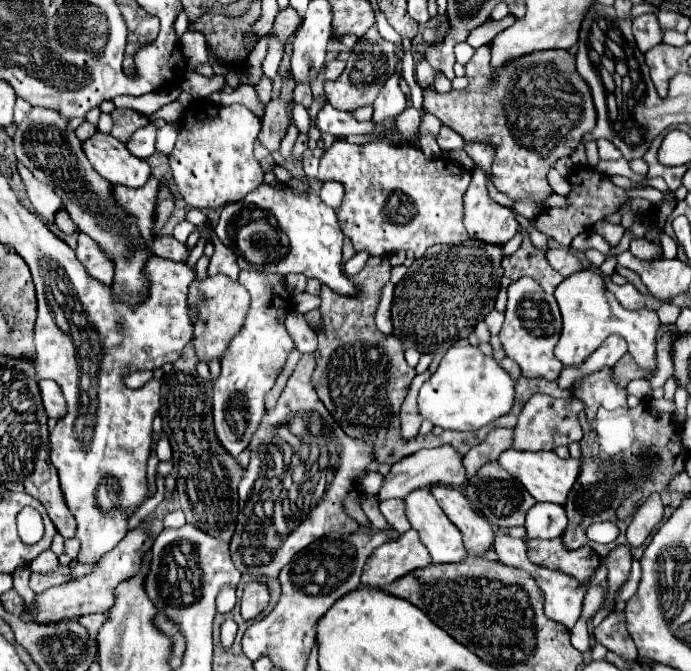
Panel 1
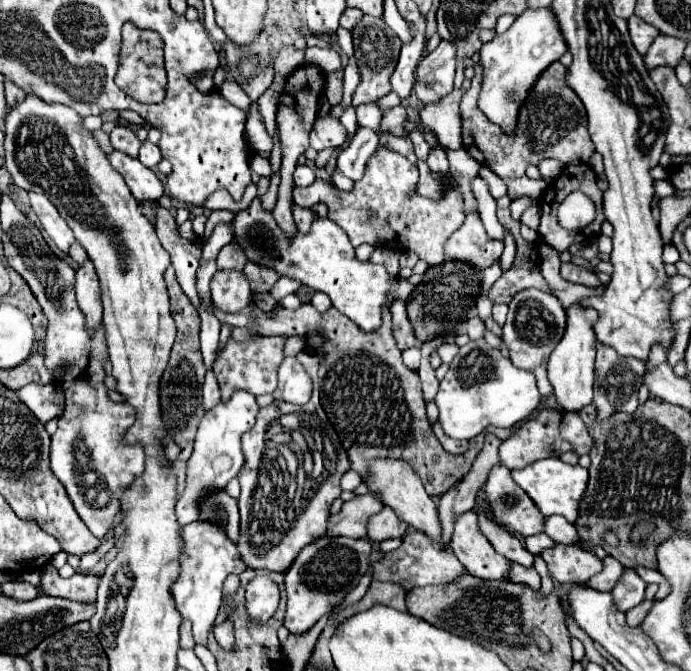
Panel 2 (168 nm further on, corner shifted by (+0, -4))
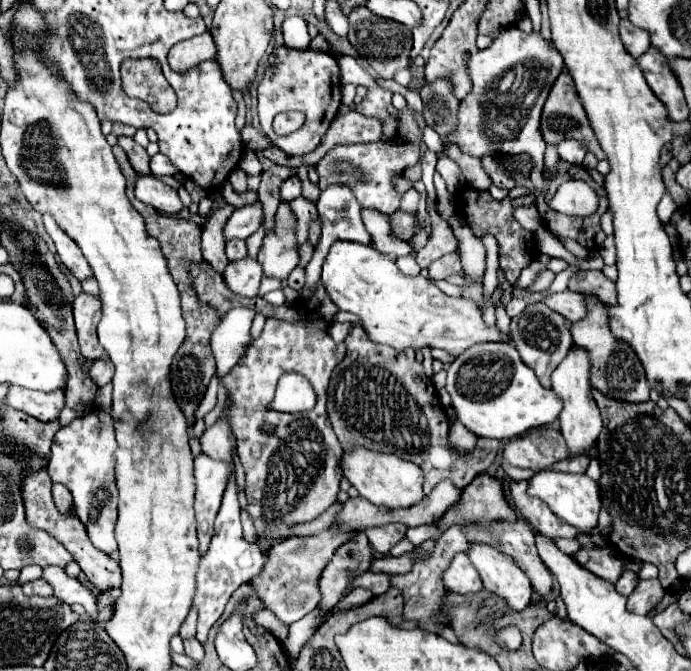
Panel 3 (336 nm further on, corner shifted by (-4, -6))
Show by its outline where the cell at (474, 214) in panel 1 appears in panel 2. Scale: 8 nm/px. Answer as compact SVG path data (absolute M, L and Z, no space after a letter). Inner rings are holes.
M472 212L466 216L464 224L446 240L444 260L458 260L470 264L476 270L484 270L500 258L502 250L504 244L490 240L480 216Z

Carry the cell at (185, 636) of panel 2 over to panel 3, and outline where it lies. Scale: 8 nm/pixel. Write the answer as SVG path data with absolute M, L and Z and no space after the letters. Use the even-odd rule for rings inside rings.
M192 608L188 618L184 620L180 628L180 638L194 638L194 634L196 634L196 608Z

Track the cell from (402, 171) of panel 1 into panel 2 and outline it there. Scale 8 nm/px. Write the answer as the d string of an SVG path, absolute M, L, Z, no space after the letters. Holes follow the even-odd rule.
M378 148L364 178L354 184L354 192L342 192L332 184L322 180L312 182L306 188L294 188L294 202L302 208L314 208L314 202L328 204L328 216L348 234L352 246L368 244L388 244L398 248L410 248L418 254L420 260L430 266L442 264L444 260L444 242L452 236L464 222L462 196L450 190L440 202L422 198L414 194L418 182L418 168L412 166L404 156L388 148Z

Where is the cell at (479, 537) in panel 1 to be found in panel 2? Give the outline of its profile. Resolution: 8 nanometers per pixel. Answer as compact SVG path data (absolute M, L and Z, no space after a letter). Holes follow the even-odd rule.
M466 512L456 520L450 550L464 564L468 574L482 580L510 580L510 560L500 556L488 538L478 530L474 512Z

